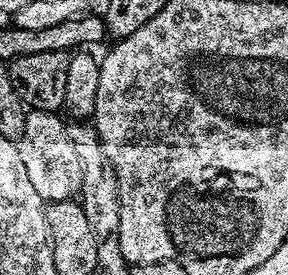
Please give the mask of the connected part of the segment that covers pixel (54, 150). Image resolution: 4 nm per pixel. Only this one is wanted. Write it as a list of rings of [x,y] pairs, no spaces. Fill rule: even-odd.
[[[30,111],[25,117],[25,125],[17,144],[19,158],[23,158],[23,167],[27,170],[27,178],[31,178],[31,186],[35,186],[35,194],[39,194],[46,202],[74,199],[80,193],[83,182],[79,154],[75,154],[70,129],[65,129],[61,118],[55,112]]]

